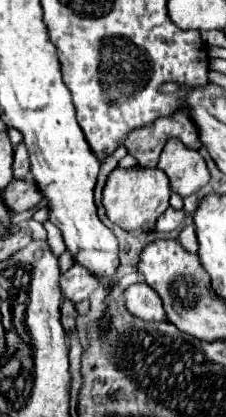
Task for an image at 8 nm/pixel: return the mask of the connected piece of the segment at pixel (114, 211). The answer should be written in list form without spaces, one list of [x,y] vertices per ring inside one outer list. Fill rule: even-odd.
[[[117,167],[107,177],[107,183],[103,189],[103,207],[107,211],[107,217],[125,231],[137,231],[137,229],[153,231],[153,225],[157,223],[159,215],[163,215],[169,207],[169,197],[171,197],[169,179],[161,169]]]

